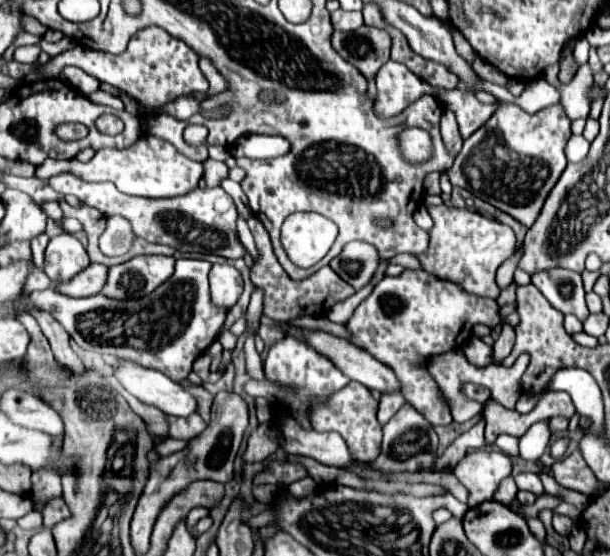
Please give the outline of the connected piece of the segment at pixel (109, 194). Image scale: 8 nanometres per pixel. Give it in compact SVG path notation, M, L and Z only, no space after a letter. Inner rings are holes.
M59 174L49 184L61 194L73 194L83 204L97 208L105 216L119 214L133 226L133 234L155 244L165 244L177 252L207 252L223 258L243 258L245 248L237 236L237 208L233 198L221 188L195 188L183 196L173 198L137 198L119 192L113 184L91 184L77 180L73 174Z

